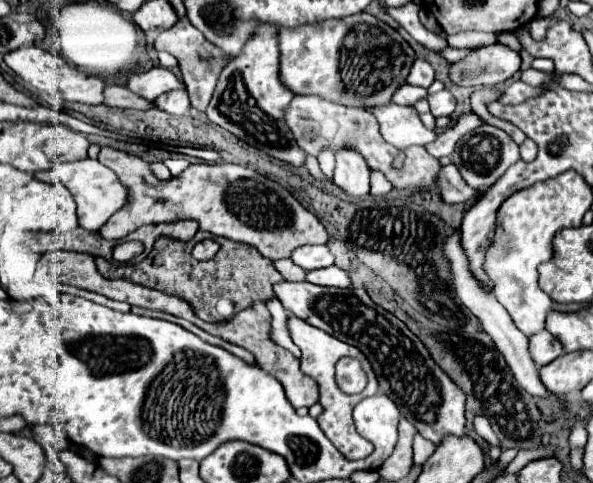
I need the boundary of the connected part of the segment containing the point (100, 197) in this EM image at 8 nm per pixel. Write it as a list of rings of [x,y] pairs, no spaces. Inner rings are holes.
[[[81,159],[81,161],[73,161],[73,163],[59,163],[55,165],[55,169],[49,171],[41,171],[35,173],[37,179],[41,181],[61,181],[73,195],[75,203],[77,203],[77,217],[79,217],[79,225],[87,231],[99,231],[105,221],[123,207],[123,203],[127,201],[127,189],[123,189],[123,185],[119,185],[117,175],[101,165],[97,159]]]

